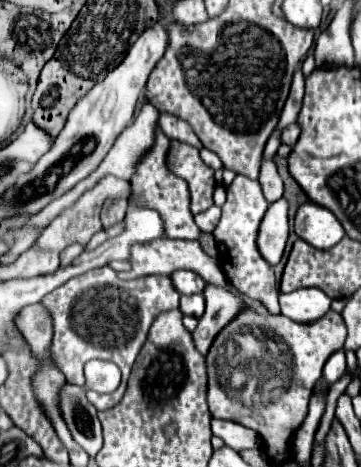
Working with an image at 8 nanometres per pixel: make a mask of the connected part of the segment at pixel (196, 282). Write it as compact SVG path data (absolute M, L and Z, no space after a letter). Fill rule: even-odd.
M176 270L170 278L180 294L202 294L206 288L206 282L192 270Z

